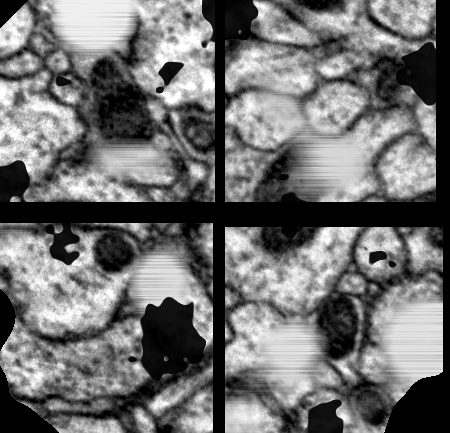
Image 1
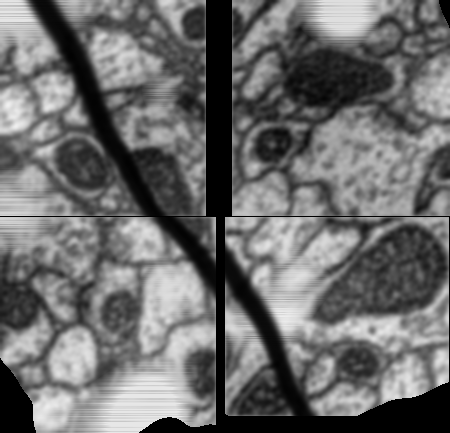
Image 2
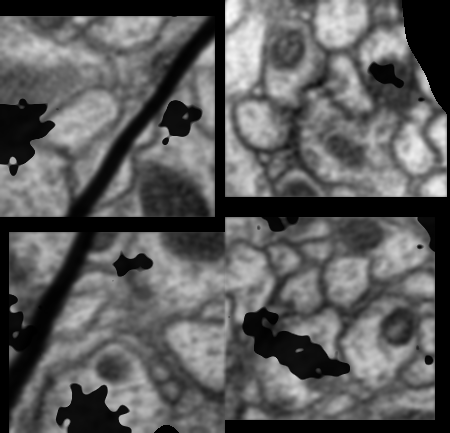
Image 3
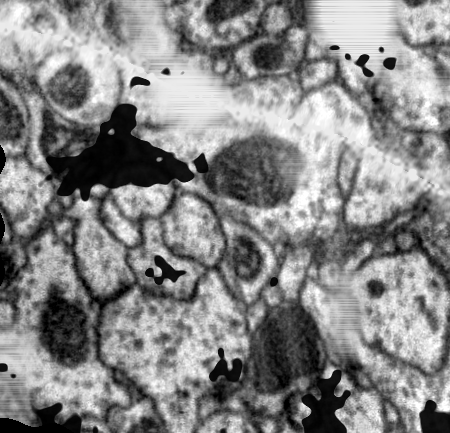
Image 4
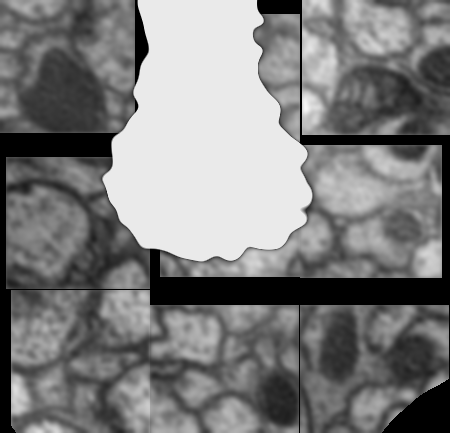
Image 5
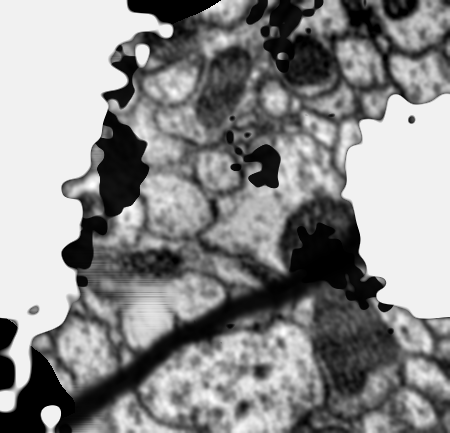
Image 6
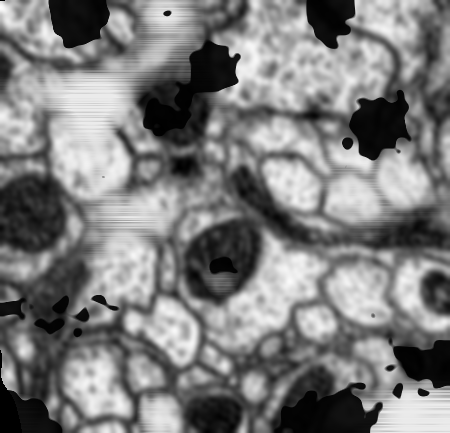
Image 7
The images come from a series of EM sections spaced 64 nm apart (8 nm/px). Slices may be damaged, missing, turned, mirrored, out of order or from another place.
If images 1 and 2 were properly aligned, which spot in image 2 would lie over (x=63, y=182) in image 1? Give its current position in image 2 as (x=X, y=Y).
(x=293, y=0)

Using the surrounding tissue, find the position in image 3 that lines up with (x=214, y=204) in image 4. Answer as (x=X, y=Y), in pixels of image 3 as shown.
(x=131, y=192)

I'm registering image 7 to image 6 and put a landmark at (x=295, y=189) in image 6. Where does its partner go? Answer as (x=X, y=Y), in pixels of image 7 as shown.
(x=244, y=304)

